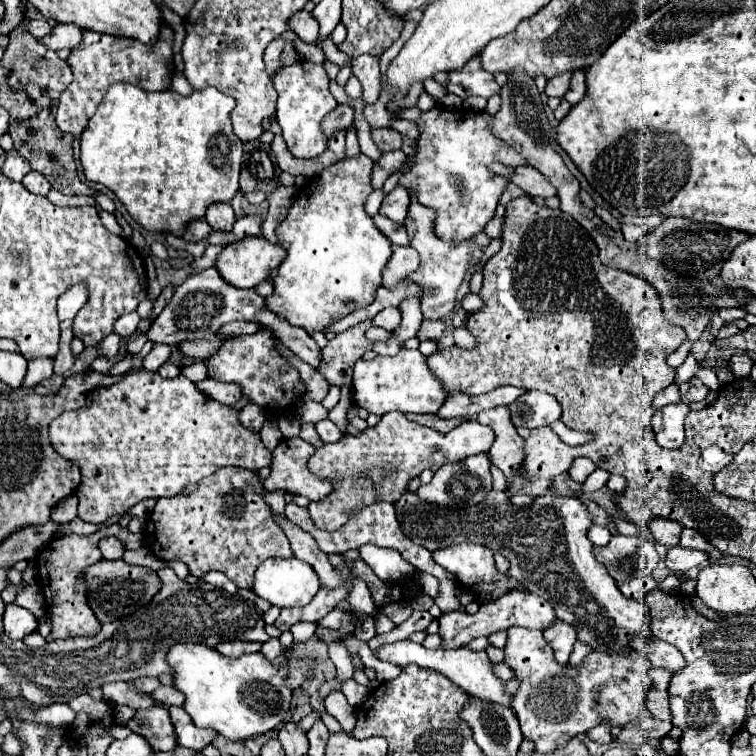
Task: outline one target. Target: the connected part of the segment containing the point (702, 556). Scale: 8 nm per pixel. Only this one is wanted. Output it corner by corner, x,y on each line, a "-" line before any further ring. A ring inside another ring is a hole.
671,547
665,559
667,569
671,571
689,571
691,567
705,567
709,565
709,555
705,551
697,551
697,549
685,549
685,547

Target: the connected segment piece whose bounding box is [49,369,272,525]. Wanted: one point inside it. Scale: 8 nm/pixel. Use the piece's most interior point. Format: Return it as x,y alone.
146,436

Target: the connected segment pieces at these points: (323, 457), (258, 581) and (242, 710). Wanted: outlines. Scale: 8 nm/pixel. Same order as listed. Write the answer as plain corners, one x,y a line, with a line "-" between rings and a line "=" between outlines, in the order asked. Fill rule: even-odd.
399,411
385,413
375,427
367,427
361,435
353,437
347,433
337,443
325,443
323,447
315,449
309,459
309,469
317,477
329,479
333,483
333,491
323,501
309,503
311,519
319,529
335,531
349,519
351,509
361,509
375,503
377,495
381,495
387,503
395,503
407,489
409,481
423,469
437,471
443,463
453,463
477,453
487,453
493,439
495,435
491,427
485,427
477,421
465,421
449,433
437,433
429,427
407,421
405,415
-
373,465
385,469
387,473
381,485
371,485
371,481
363,477
363,471
-
337,473
341,477
339,483
333,481
=
265,559
255,571
253,593
277,607
303,607
319,591
315,571
299,559
=
187,643
173,645
167,653
167,663
175,671
175,687
185,695
183,709
197,727
215,729
227,741
245,741
277,729
287,719
291,689
283,683
285,671
273,667
261,653
227,659
211,647

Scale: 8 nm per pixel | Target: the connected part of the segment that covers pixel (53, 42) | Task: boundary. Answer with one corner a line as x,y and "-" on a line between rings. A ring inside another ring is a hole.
57,23
55,27
53,27
53,31
47,35
47,37
43,37
43,39
39,39
43,45
47,45
49,49
53,49
53,51
59,51
59,49
73,49
73,47
77,47
83,39
83,29
81,27
77,27
75,23

